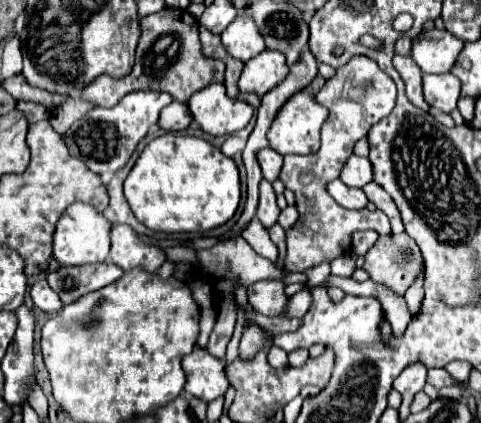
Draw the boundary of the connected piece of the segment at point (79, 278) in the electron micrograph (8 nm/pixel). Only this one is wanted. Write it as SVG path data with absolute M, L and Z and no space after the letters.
M112 262L102 264L84 264L84 266L62 266L56 272L48 274L50 288L60 296L62 306L76 302L88 292L100 290L116 282L124 270Z

